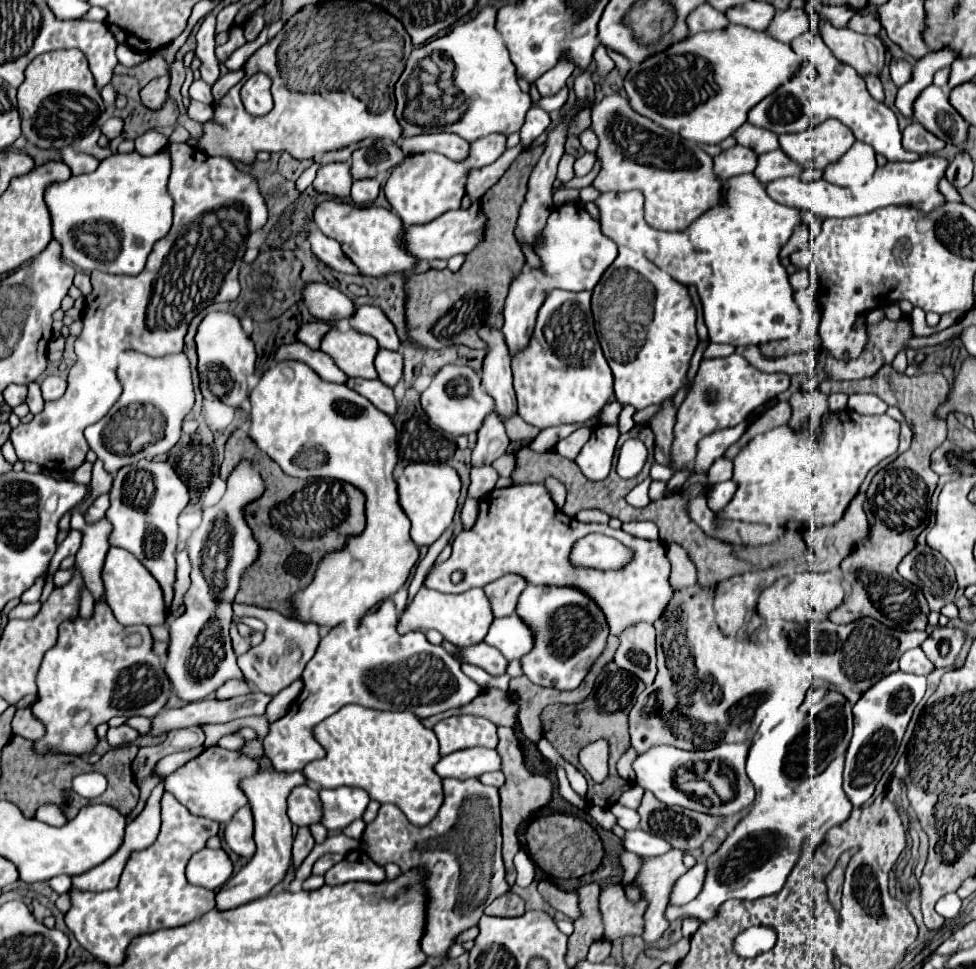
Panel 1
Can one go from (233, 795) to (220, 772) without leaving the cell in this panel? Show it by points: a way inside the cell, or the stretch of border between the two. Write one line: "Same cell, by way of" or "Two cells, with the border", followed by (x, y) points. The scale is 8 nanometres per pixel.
Same cell, by way of (221, 784)

